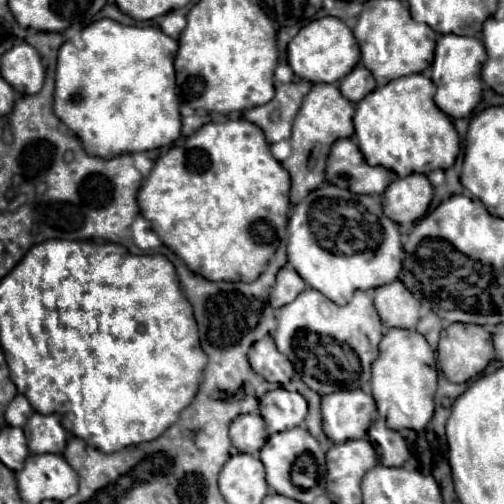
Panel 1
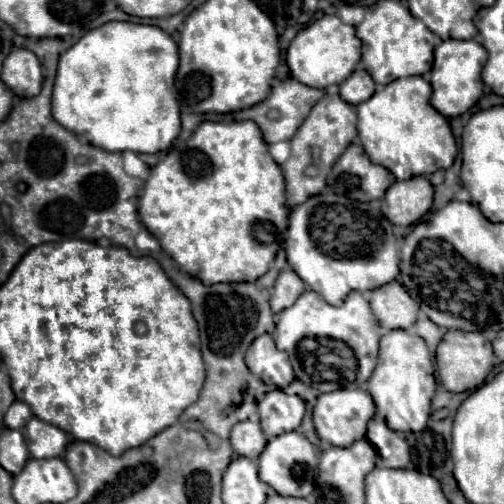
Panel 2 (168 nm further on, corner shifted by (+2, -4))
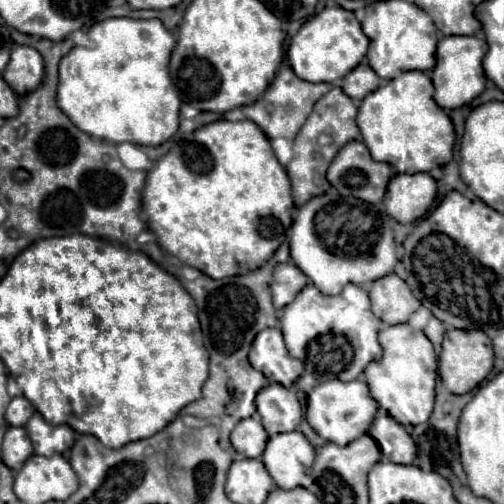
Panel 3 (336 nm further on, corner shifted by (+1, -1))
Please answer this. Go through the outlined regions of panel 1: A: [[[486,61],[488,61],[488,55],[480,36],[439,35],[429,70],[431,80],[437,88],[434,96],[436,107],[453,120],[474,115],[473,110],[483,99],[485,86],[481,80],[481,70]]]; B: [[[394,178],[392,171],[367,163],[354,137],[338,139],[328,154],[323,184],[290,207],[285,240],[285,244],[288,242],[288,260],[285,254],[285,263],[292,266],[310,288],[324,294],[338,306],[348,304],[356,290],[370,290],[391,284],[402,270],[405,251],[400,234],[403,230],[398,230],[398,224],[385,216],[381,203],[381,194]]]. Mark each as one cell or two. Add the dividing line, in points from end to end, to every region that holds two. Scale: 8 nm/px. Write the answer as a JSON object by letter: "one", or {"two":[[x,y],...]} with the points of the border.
{"A":"one","B":{"two":[[325,181],[333,183],[338,187],[347,188],[357,194],[380,195]]}}

